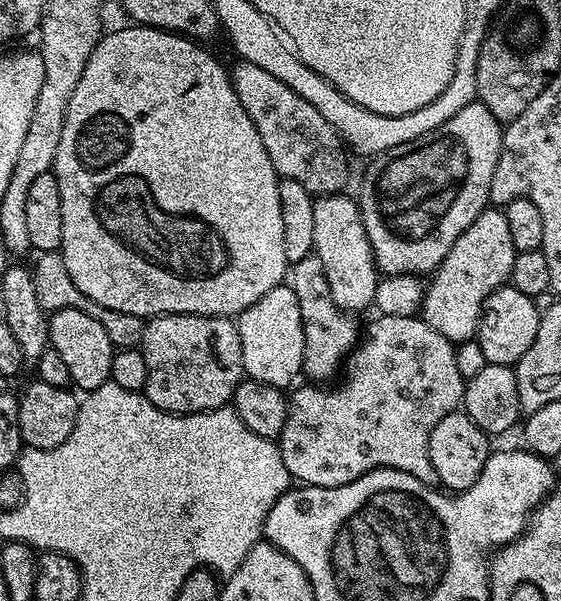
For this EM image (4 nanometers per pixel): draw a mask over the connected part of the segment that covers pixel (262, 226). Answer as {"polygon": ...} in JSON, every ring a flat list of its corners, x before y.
{"polygon":[[133,23,128,27,130,29,106,32,101,37,87,59,67,108,59,151,51,170,59,183,59,199,63,199,63,239,59,250,63,263,67,263,67,272,75,287,79,287,87,299,95,299,95,303,111,311,142,319,161,317,164,313,236,318,238,313,251,307,251,303,259,303,267,291,282,284,290,268,287,255,283,255,283,211,279,211,278,173,263,147,263,139,259,139,259,131,255,131,255,123,251,123,247,111,243,111,243,103,239,103,239,95,235,95,230,74,205,50,208,48,204,44,151,25]]}

